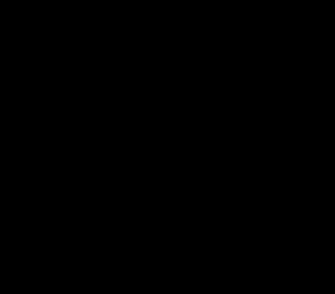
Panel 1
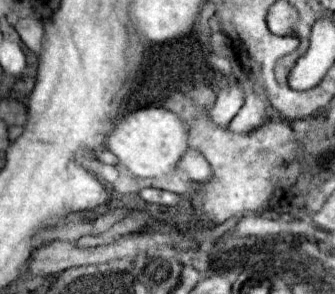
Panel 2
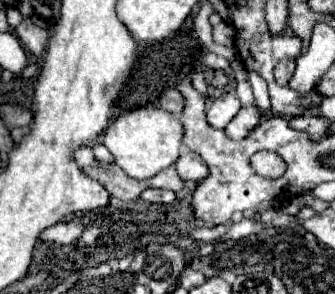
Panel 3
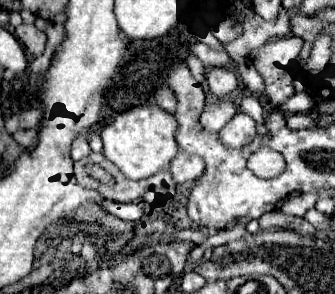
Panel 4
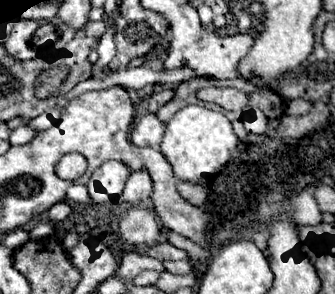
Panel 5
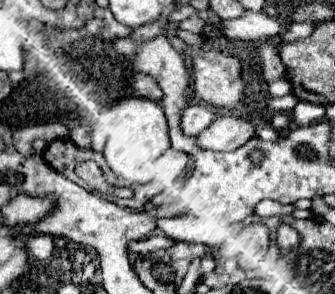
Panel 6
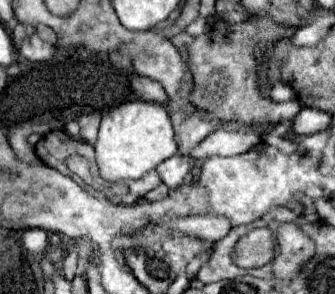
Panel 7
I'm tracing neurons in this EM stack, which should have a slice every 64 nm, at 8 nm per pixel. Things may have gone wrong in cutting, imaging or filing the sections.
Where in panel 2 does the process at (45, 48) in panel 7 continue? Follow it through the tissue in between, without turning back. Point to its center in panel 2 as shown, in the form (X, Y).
(31, 31)

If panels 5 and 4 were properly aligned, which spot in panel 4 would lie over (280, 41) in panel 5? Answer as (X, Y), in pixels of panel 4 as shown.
(26, 208)

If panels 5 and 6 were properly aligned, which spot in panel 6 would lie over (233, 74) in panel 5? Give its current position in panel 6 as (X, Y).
(87, 198)

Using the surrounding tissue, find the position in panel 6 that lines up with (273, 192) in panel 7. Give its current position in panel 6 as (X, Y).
(267, 187)

